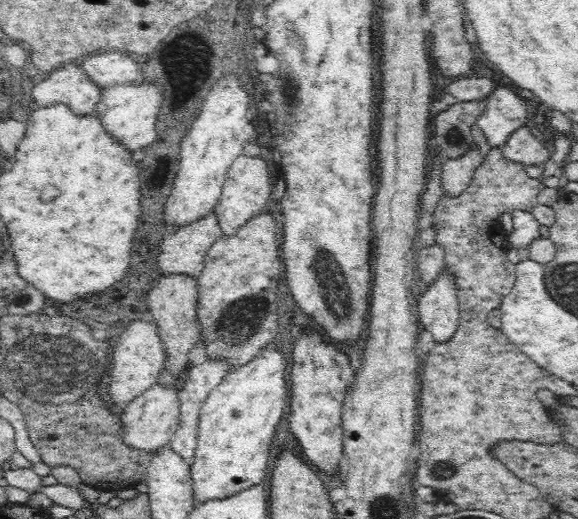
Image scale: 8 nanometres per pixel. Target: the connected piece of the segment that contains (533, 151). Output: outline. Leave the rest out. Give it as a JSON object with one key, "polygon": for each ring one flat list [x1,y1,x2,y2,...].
{"polygon":[[526,126,517,128,501,148,502,157,510,163,535,166,549,160,549,151]]}

